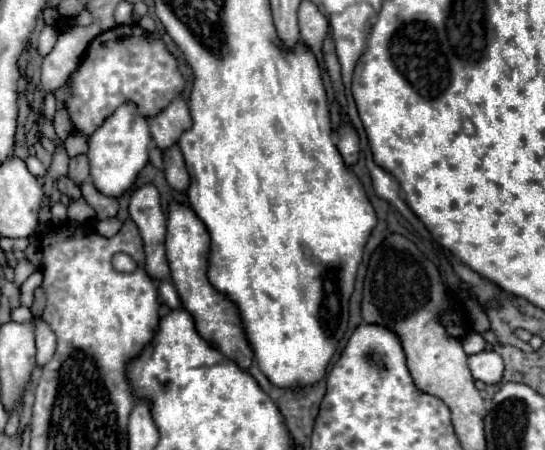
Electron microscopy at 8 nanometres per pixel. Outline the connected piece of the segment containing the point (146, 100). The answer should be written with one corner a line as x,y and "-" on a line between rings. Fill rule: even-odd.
137,24
115,26
99,34
87,48
79,70
69,78
71,98
67,102
71,124
91,136
115,108
127,100
135,102
139,114
151,118
163,110
183,90
183,76
177,70
177,60
167,52
157,36
149,36
-
157,96
157,104
155,104
-
107,106
107,110
105,110

